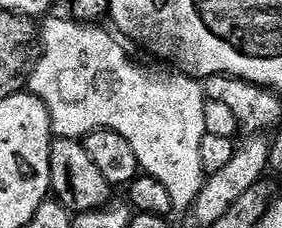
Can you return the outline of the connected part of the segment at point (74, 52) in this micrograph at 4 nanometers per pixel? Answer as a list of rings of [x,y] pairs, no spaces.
[[[55,16],[42,18],[41,52],[26,83],[29,92],[45,103],[52,134],[82,139],[94,129],[112,129],[117,131],[117,135],[125,135],[125,139],[129,139],[129,147],[133,147],[137,154],[140,170],[146,176],[157,179],[164,185],[165,191],[169,191],[172,210],[190,210],[205,180],[201,167],[201,139],[207,134],[207,128],[202,84],[190,75],[150,77],[141,66],[134,65],[127,58],[124,42],[114,32],[106,33],[102,24],[80,23],[70,16]]]

